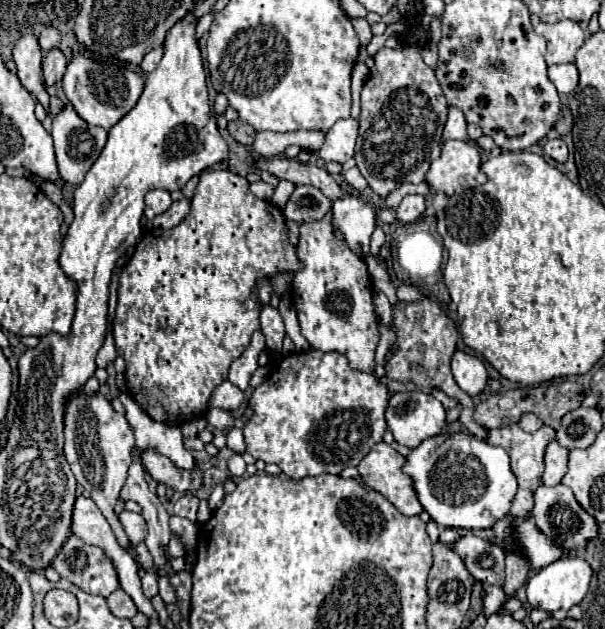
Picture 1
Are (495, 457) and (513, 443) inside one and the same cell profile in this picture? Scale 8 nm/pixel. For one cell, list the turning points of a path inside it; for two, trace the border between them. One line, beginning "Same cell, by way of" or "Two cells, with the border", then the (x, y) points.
Two cells, with the border (486, 440), (491, 446), (498, 446), (507, 451), (507, 454), (510, 456), (511, 470), (517, 477), (518, 490), (508, 515)

